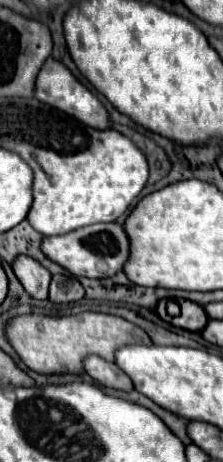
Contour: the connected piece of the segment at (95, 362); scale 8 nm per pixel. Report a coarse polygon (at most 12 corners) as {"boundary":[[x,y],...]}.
{"boundary":[[97,355],[83,359],[89,377],[105,387],[131,391],[131,379]]}

